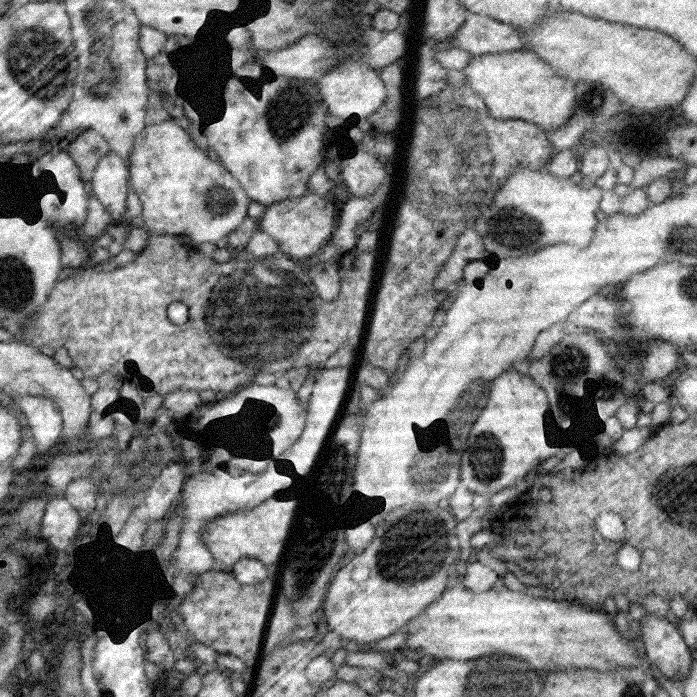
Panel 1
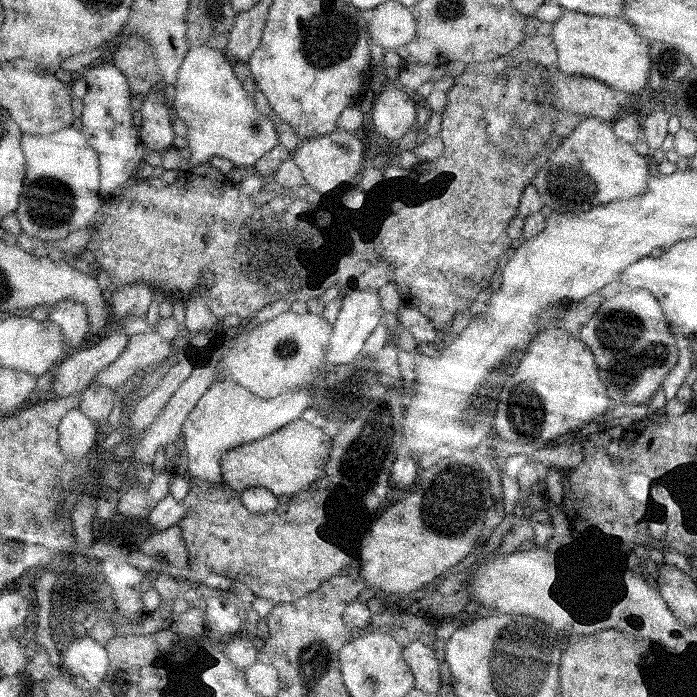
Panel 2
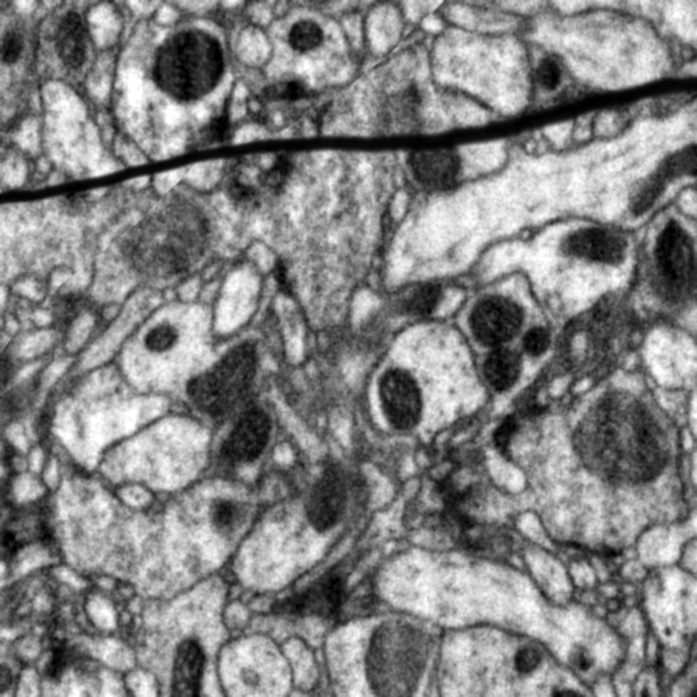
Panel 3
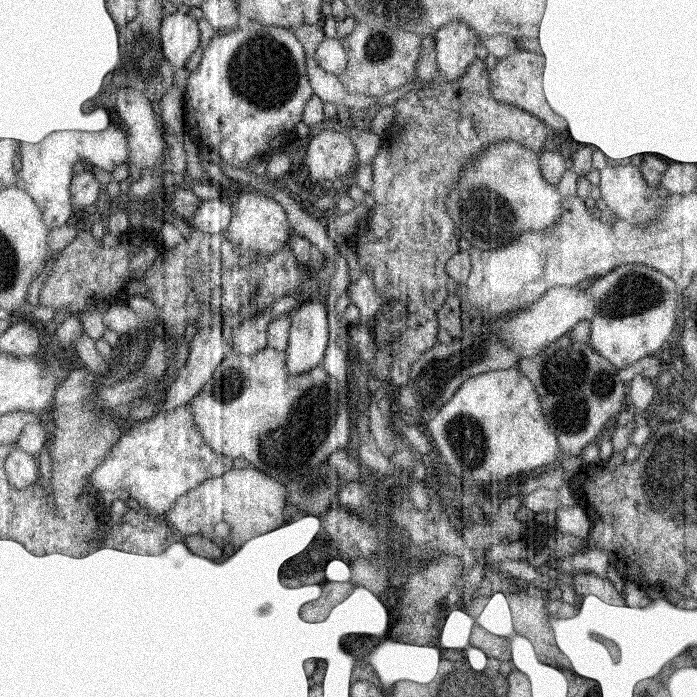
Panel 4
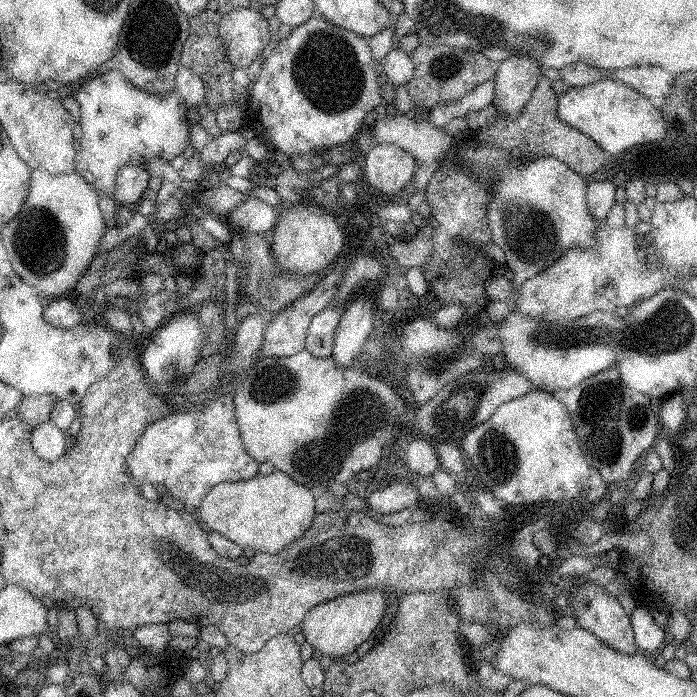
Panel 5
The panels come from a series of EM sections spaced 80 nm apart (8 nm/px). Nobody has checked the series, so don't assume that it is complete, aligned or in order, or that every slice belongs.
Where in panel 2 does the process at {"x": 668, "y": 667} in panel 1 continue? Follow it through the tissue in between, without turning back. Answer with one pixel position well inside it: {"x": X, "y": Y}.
{"x": 675, "y": 587}

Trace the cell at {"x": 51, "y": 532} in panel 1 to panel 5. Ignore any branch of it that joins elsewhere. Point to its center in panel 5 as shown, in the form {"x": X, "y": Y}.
{"x": 51, "y": 444}

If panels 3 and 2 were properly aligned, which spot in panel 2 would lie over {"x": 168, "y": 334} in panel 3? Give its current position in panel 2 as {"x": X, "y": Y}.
{"x": 295, "y": 342}

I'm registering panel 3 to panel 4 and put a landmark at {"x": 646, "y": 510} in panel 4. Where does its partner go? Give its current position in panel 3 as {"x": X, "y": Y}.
{"x": 581, "y": 468}

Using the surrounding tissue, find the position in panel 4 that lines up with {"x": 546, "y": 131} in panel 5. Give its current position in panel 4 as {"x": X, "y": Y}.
{"x": 487, "y": 107}

